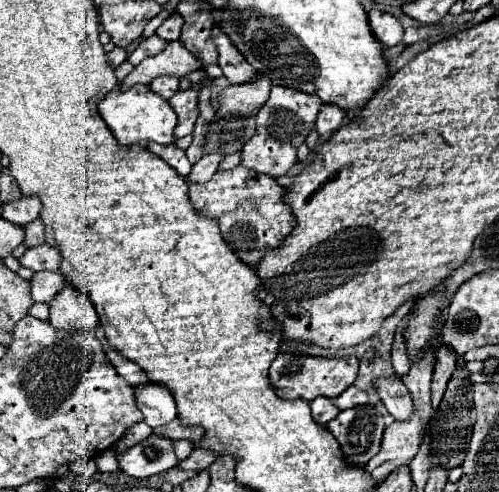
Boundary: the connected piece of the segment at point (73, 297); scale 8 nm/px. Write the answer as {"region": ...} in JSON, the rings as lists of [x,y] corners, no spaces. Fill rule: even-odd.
{"region":[[[64,286],[50,304],[50,324],[66,332],[94,332],[100,326],[88,296],[80,294],[80,290],[72,290],[72,286]]]}

